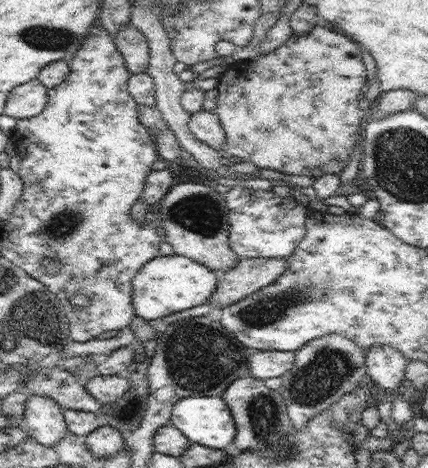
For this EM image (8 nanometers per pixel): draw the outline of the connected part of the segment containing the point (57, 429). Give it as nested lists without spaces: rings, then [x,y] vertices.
[[[30,395],[25,404],[24,427],[40,444],[51,447],[65,435],[63,408],[46,395]]]

